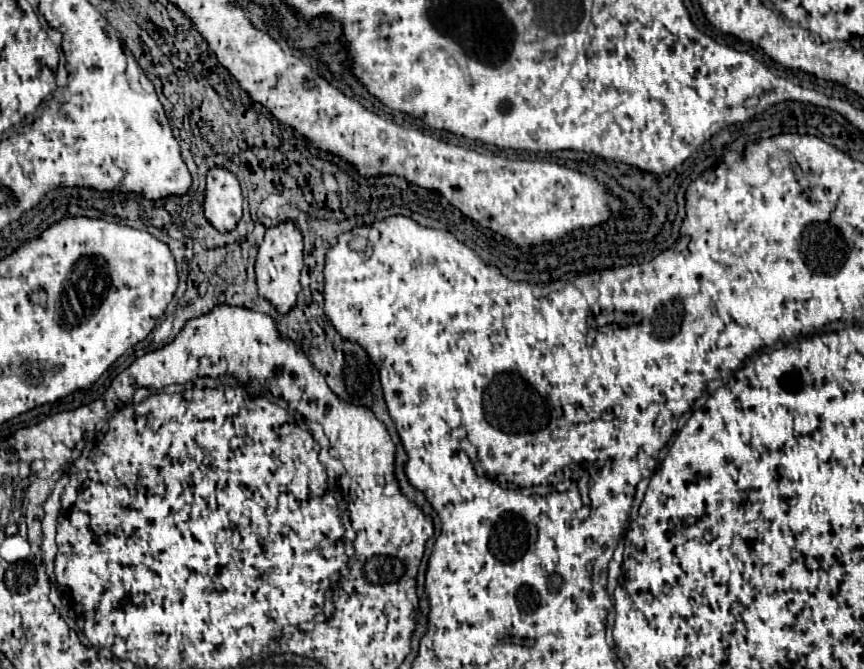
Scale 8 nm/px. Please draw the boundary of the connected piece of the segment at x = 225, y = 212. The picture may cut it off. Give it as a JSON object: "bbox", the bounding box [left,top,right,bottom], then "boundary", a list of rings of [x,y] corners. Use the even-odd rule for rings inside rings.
{"bbox":[205,166,241,230],"boundary":[[[213,166],[207,172],[207,188],[205,188],[205,216],[219,230],[233,230],[241,218],[241,188],[239,180],[233,172],[223,166]]]}

